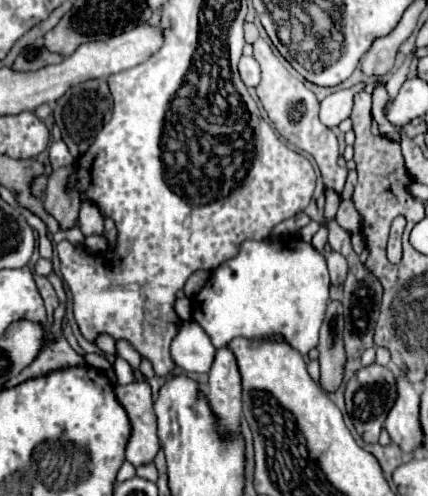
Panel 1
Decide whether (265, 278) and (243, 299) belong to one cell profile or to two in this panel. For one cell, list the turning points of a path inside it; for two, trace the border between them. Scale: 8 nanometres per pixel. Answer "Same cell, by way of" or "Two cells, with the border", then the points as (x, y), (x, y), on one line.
Same cell, by way of (255, 291)

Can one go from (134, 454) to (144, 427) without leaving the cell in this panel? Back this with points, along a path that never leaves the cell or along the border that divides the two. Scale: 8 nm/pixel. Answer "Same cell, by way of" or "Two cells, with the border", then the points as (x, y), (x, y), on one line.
Same cell, by way of (138, 441)

